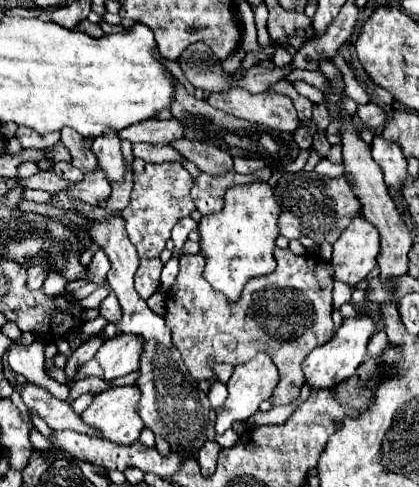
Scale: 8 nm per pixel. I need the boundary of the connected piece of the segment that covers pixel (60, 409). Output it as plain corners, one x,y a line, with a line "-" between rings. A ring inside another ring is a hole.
26,383
22,387
22,397
26,407
32,411
36,411
52,431
64,431
64,429
72,429
84,435
92,435
92,437
102,437
102,433
98,433
98,429
92,429
92,425
84,423
82,417
70,407
70,403
60,401
56,397
52,397
46,389
34,385
34,383

